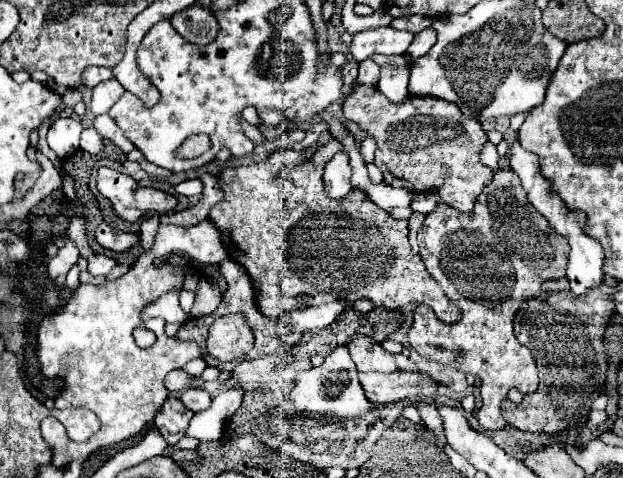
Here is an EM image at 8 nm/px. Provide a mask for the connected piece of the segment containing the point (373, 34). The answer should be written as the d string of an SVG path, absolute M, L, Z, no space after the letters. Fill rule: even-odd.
M391 26L369 28L353 34L349 52L357 62L371 58L373 54L405 54L411 40L413 40L411 32L401 32Z

